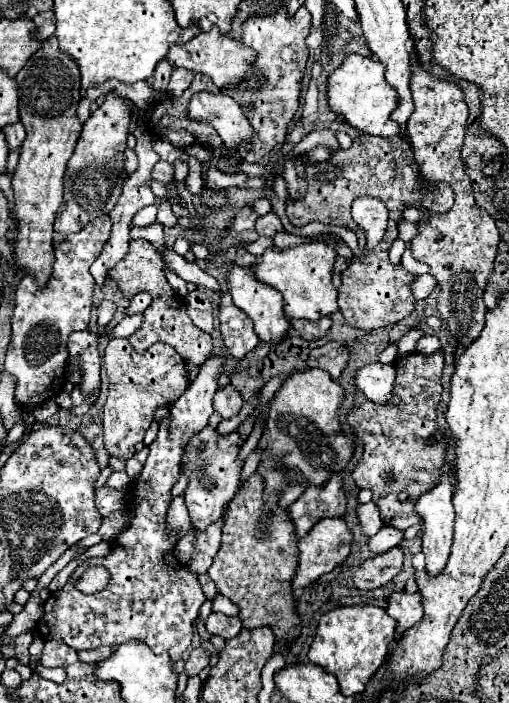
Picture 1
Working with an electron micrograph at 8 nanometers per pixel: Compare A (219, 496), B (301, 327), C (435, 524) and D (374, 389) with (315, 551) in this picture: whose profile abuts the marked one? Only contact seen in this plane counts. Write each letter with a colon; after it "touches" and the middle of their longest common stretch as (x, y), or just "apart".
A: apart
B: apart
C: apart
D: apart

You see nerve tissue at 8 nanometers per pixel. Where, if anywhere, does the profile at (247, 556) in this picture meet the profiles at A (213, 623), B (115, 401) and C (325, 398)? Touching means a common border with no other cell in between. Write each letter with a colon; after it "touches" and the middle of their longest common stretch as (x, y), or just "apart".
A: touches (241, 621)
B: apart
C: touches (271, 494)

